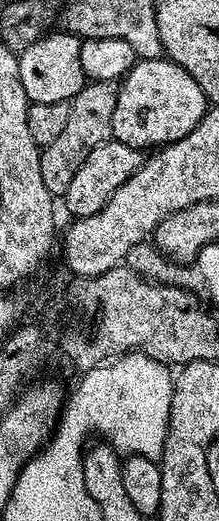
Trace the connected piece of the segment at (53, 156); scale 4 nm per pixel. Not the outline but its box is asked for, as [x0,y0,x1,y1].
[40,81,118,198]

